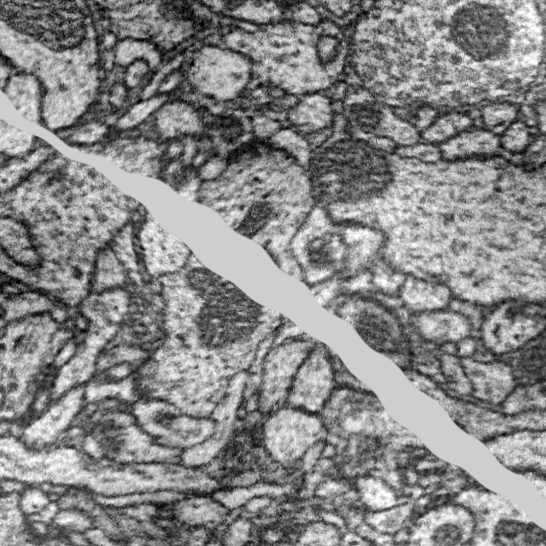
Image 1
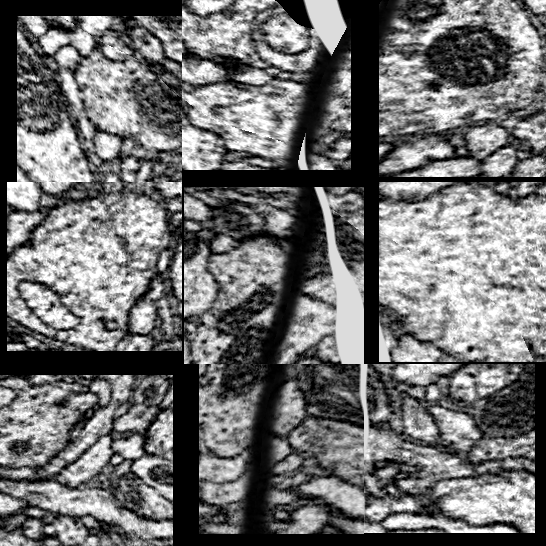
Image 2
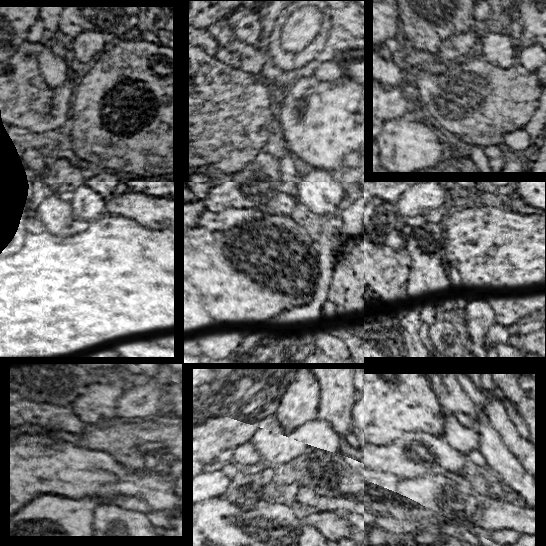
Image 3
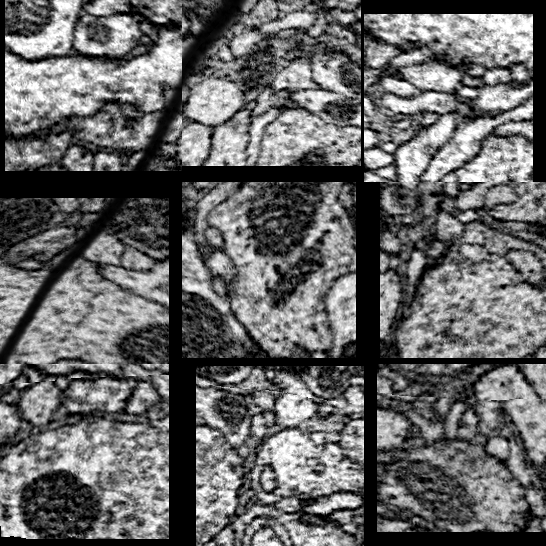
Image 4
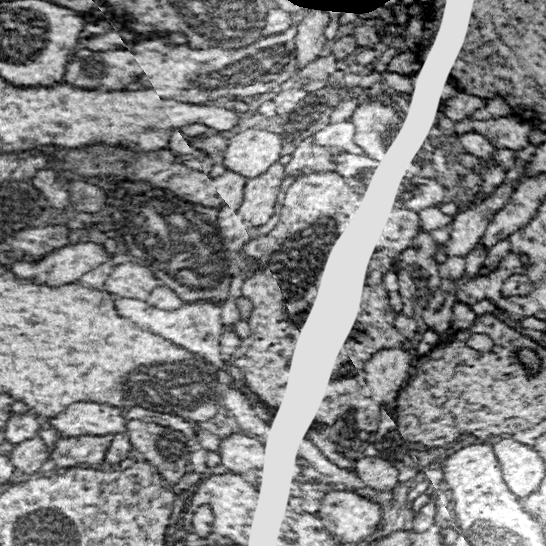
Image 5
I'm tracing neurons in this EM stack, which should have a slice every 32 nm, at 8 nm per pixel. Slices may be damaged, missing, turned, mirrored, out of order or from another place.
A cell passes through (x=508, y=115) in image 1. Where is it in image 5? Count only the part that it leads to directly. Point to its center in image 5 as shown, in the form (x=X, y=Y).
(x=27, y=455)

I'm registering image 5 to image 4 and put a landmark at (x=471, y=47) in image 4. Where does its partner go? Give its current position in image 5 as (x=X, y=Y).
(x=539, y=103)

